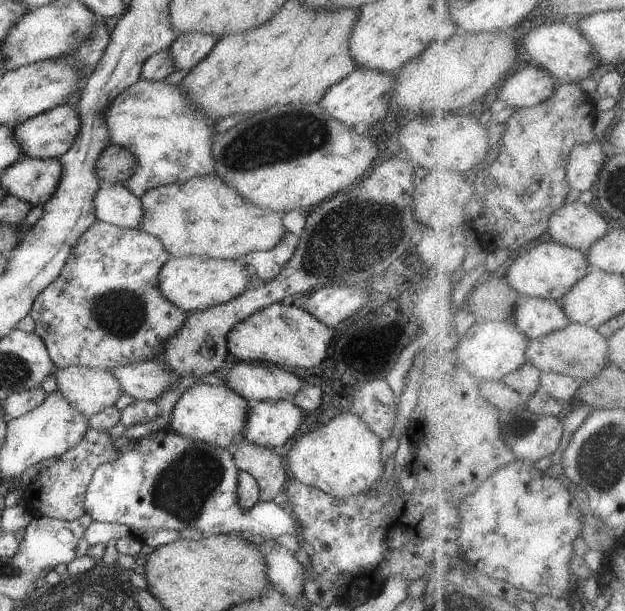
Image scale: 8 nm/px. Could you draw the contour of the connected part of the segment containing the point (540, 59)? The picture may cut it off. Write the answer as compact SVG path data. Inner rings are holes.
M554 21L541 25L536 31L524 31L521 43L532 55L533 62L548 68L558 79L560 84L580 82L588 79L592 71L604 65L598 55L595 45L584 35L583 31L568 25L568 23Z

